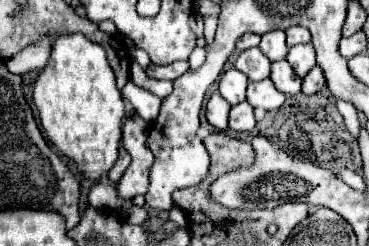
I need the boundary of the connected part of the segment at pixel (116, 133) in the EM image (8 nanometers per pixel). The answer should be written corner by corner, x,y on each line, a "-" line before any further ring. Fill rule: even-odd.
81,34
57,36
51,58
37,76
33,102
39,110
39,120
49,140
65,156
73,158
87,178
95,180
109,172
117,160
125,106
101,46
-
87,152
93,162
85,162

